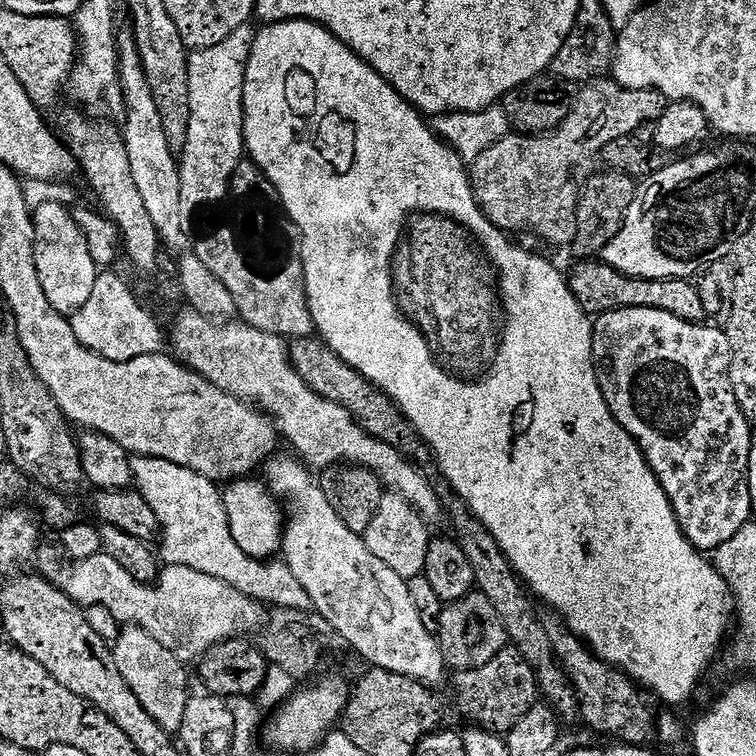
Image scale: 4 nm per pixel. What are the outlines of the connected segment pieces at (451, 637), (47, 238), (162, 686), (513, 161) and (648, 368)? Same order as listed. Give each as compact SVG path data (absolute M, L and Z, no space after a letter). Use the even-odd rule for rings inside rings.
M478 590L470 591L457 600L449 600L441 607L434 635L447 667L456 672L486 666L486 662L490 662L494 654L498 654L510 644L502 626L502 618L498 618L498 610L494 610L490 598L486 598Z
M44 204L35 209L34 219L34 262L38 266L38 279L42 282L42 290L46 290L46 298L50 298L50 306L70 318L90 299L98 275L96 263L90 258L86 238L82 238L82 230L78 230L69 205Z
M135 626L121 627L120 637L111 645L114 662L118 662L118 674L126 680L126 686L138 698L142 710L158 722L158 726L169 734L179 733L182 718L190 699L188 672L185 665L154 634Z
M601 78L585 83L575 93L572 109L566 118L551 132L543 134L509 134L494 142L488 150L482 150L478 158L471 161L470 179L476 201L486 218L495 228L503 232L516 234L525 232L528 236L537 236L548 244L571 246L578 234L576 211L580 201L581 185L572 184L572 171L583 160L591 158L595 152L603 153L610 142L623 136L635 134L642 122L656 122L656 119L668 109L670 101L658 90L630 90L611 78Z
M619 308L613 312L606 312L595 317L592 325L592 365L598 378L598 386L602 390L602 398L606 398L606 406L614 414L614 418L634 438L634 442L642 450L646 462L651 466L652 473L658 478L666 498L676 515L676 521L684 532L684 537L705 554L715 553L722 542L730 542L738 530L753 519L754 509L750 506L750 490L748 489L748 454L750 446L754 442L752 436L753 425L750 423L743 410L738 406L734 398L732 383L728 381L730 370L730 342L727 331L723 327L707 328L707 323L692 324L688 320L678 318L666 310L654 310L653 308Z

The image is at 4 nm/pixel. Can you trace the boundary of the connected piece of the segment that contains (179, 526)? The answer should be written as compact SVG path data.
M132 456L130 462L135 489L158 517L161 533L158 556L166 566L187 566L218 578L257 603L270 604L275 609L313 609L308 592L284 561L276 558L258 560L248 556L234 541L223 493L215 481L165 459Z

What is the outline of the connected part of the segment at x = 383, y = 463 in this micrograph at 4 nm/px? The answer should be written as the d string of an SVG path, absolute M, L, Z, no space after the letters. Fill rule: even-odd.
M185 307L172 320L172 336L170 332L171 351L175 359L181 364L197 372L202 378L209 380L218 390L222 390L231 396L237 396L247 404L260 409L273 424L281 437L284 436L292 443L291 451L309 469L323 470L336 465L355 466L368 468L375 474L389 493L396 493L409 503L416 510L417 515L425 521L441 519L442 498L436 494L431 482L412 465L413 461L403 455L394 446L374 438L366 429L358 423L355 416L350 415L345 408L330 402L319 396L294 370L292 360L288 356L288 344L285 337L266 334L266 330L258 330L254 326L243 322L221 322L219 319L203 316L201 312L195 312L193 308Z

